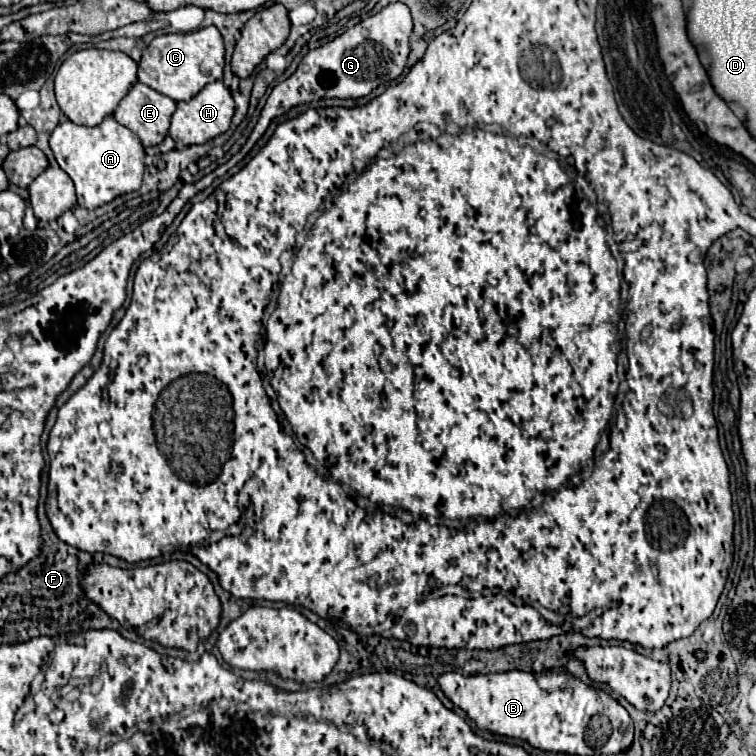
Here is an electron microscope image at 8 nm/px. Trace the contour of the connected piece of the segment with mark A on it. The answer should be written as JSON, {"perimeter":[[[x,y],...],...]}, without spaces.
{"perimeter":[[[112,116],[104,118],[102,124],[88,128],[78,126],[70,120],[56,126],[50,136],[50,148],[60,168],[72,178],[78,194],[78,204],[84,208],[98,208],[112,202],[116,196],[140,190],[144,174],[144,146],[140,138],[126,126],[118,124]]]}

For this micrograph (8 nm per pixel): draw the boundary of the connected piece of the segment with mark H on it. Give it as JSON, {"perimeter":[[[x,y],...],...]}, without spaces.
{"perimeter":[[[222,80],[206,84],[190,102],[178,102],[178,108],[172,116],[170,136],[174,140],[182,140],[186,146],[190,144],[204,144],[230,128],[230,120],[234,116],[234,100],[230,90],[224,86]]]}

